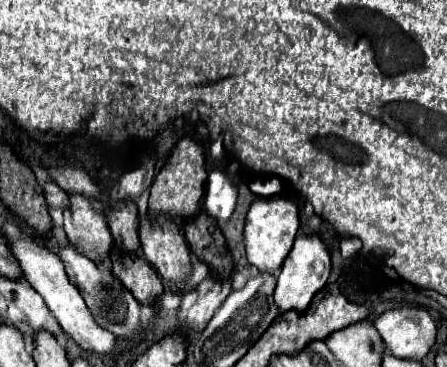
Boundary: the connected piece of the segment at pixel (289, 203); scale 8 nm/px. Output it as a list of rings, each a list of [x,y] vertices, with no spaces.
[[[268,197],[268,199],[256,199],[248,211],[244,237],[246,237],[246,255],[248,261],[260,271],[260,273],[276,273],[286,255],[290,253],[294,245],[296,231],[300,227],[300,215],[298,215],[298,203],[292,197]]]

